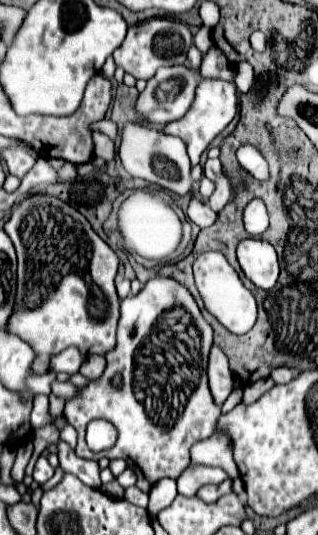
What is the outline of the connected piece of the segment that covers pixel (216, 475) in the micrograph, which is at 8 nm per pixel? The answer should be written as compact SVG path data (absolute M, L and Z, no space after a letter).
M189 466L179 478L177 478L177 492L185 496L195 496L195 492L205 484L221 484L227 480L227 472L221 468L209 468L209 466Z

